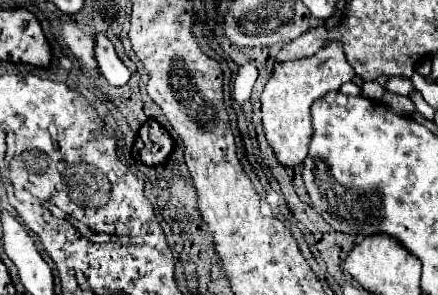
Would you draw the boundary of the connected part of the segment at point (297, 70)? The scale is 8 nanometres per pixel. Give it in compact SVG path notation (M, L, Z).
M339 42L325 46L325 50L319 50L311 58L275 64L273 76L269 78L261 94L261 112L263 112L261 124L279 164L283 164L285 168L297 168L303 164L313 134L311 126L313 102L321 100L321 96L325 96L327 92L339 90L345 82L351 82L353 76L355 72L349 66L343 54L343 46Z

